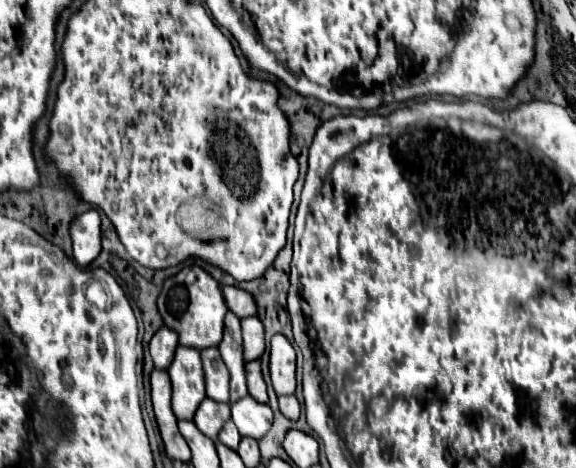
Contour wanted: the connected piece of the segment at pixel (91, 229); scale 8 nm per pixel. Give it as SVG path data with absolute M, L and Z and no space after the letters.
M87 210L71 222L73 258L79 266L87 266L101 252L101 218L97 210Z

